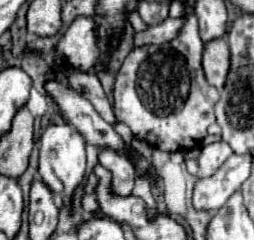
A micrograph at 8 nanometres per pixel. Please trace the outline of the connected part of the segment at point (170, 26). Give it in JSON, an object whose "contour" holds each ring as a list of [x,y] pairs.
{"contour":[[[167,18],[165,22],[161,22],[157,26],[149,26],[145,32],[135,34],[135,46],[165,44],[165,42],[173,40],[173,36],[179,36],[183,24],[185,24],[185,18]]]}

